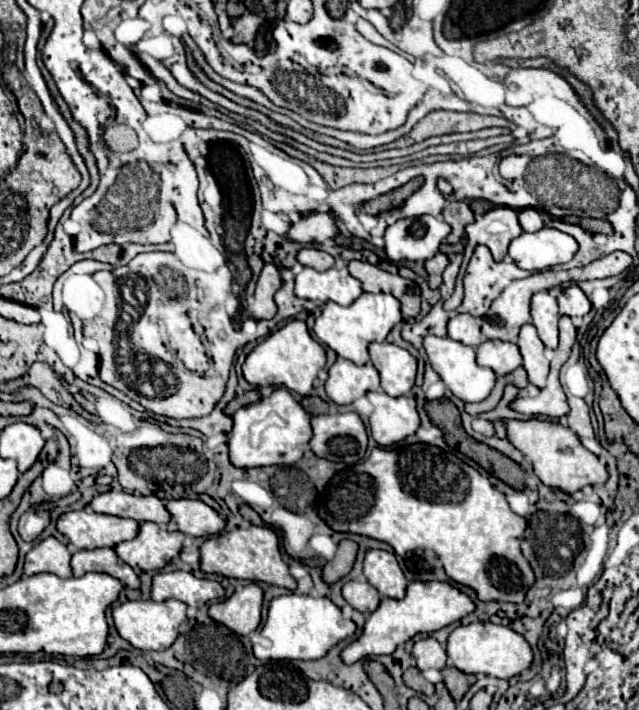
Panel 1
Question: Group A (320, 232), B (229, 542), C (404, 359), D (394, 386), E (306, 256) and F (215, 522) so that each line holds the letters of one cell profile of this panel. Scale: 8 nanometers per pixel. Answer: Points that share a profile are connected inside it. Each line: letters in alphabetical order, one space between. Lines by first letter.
A
B
C D
E
F

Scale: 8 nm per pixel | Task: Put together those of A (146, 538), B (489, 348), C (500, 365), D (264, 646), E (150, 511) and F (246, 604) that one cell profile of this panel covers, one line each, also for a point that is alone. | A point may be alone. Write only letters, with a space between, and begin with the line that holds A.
A
B C
D
E
F

